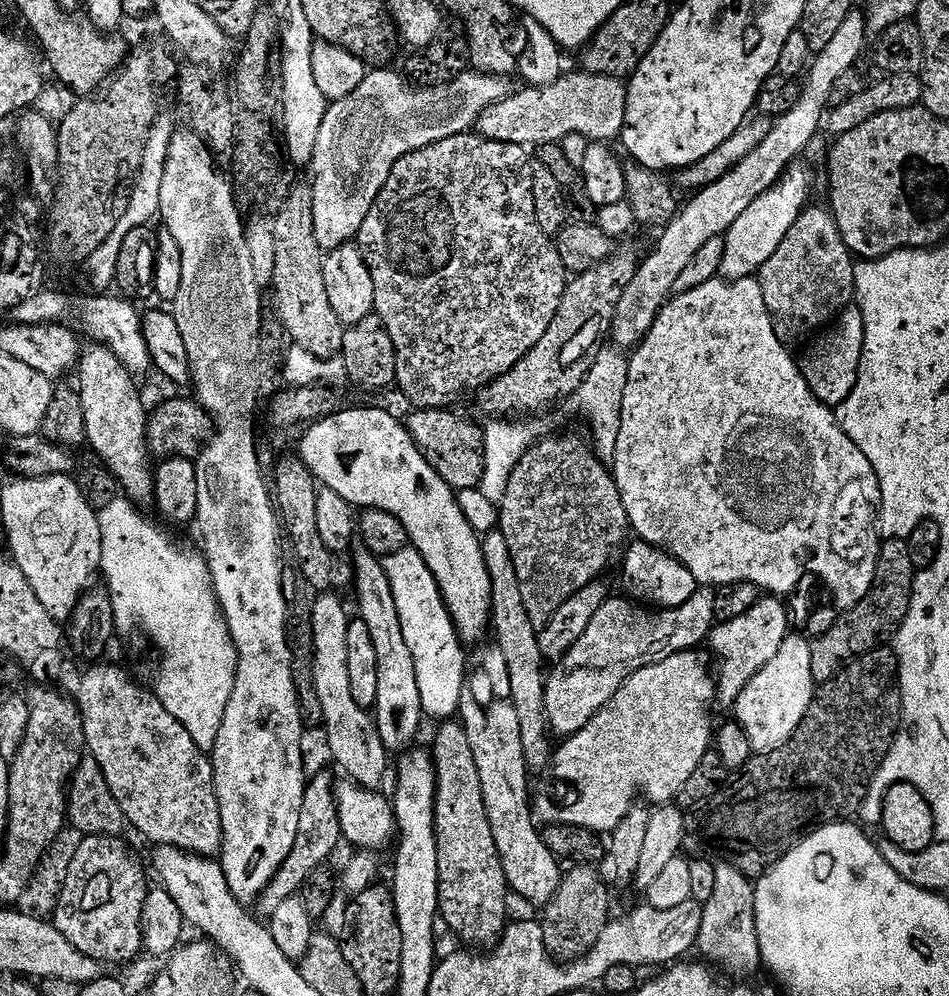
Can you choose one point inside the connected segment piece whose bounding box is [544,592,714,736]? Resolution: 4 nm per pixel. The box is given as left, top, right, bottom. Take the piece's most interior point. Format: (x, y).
(621, 639)

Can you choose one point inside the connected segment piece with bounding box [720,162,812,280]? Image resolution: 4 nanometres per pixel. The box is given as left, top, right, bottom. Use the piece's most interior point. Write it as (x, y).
(749, 244)

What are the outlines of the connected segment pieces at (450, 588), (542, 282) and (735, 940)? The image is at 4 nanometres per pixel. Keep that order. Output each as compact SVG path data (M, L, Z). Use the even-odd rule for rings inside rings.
M348 408L337 410L313 423L300 440L298 455L308 465L312 473L319 473L324 460L323 487L333 488L346 502L361 509L380 509L389 512L400 521L407 532L411 547L419 552L426 566L434 574L436 583L440 585L440 595L444 597L444 605L452 616L456 633L463 645L477 645L484 634L484 626L490 622L492 610L492 579L484 562L482 540L477 529L464 517L457 505L457 495L453 488L435 471L431 462L421 451L416 441L403 423L400 424L388 412L380 408Z
M467 135L451 136L449 140L444 140L440 144L431 144L429 148L405 154L394 166L385 188L378 194L373 208L366 214L358 235L360 252L364 256L364 261L368 263L368 269L373 272L372 281L379 315L393 325L400 324L407 318L408 308L412 308L412 353L409 356L397 355L396 378L398 388L416 403L414 405L417 409L439 409L444 404L443 400L448 400L459 392L471 393L473 390L479 390L485 384L497 380L499 376L505 376L529 350L538 344L538 338L542 338L542 334L556 316L558 306L561 304L561 296L567 288L566 269L556 260L555 251L548 250L544 245L544 233L537 222L536 209L531 205L531 197L529 195L518 197L521 190L525 192L532 190L533 179L530 179L527 173L525 176L520 170L496 168L502 151L499 143L472 145L468 139Z
M733 863L719 865L714 878L714 894L702 905L704 913L700 932L696 935L696 948L703 959L714 960L728 968L740 968L760 956L758 933L758 892L753 881Z

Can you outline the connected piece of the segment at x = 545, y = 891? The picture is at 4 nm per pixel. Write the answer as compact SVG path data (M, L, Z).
M518 802L510 816L502 814L502 820L498 818L498 824L494 820L488 821L509 889L515 895L517 893L520 897L539 904L539 907L546 907L559 888L563 871L558 866L559 859L544 844L539 827L536 828L533 823L536 823L536 820L531 803Z

